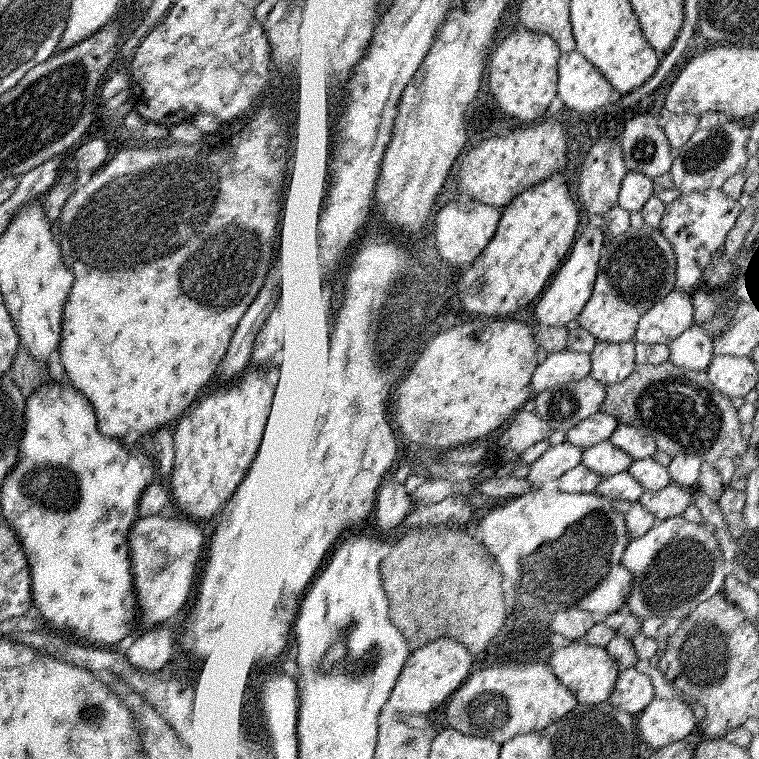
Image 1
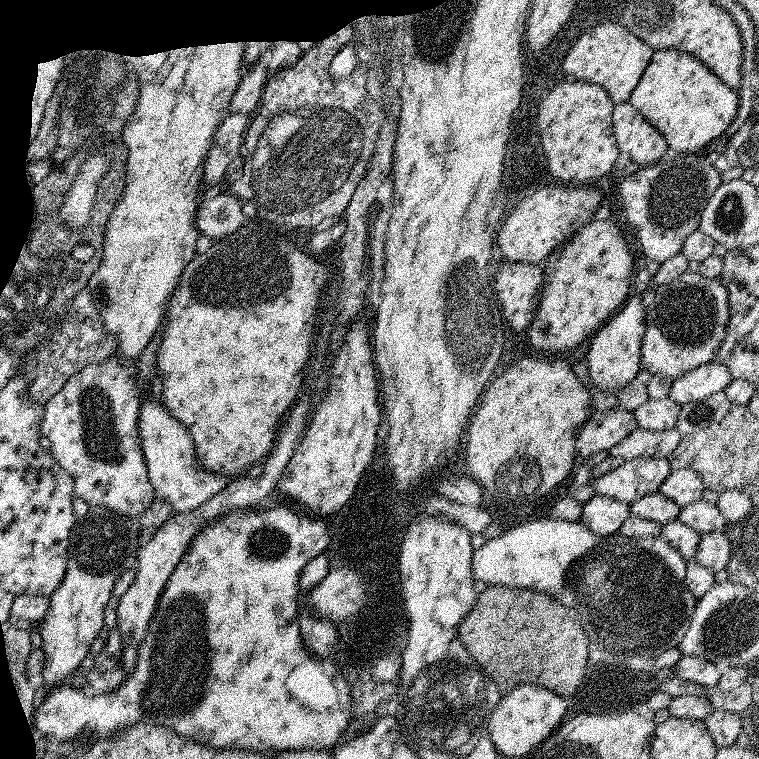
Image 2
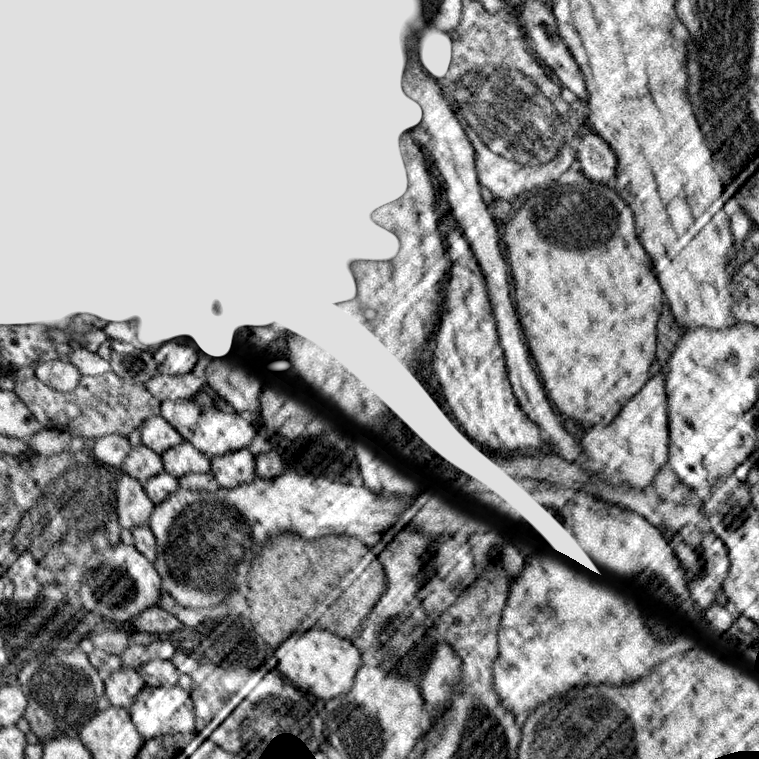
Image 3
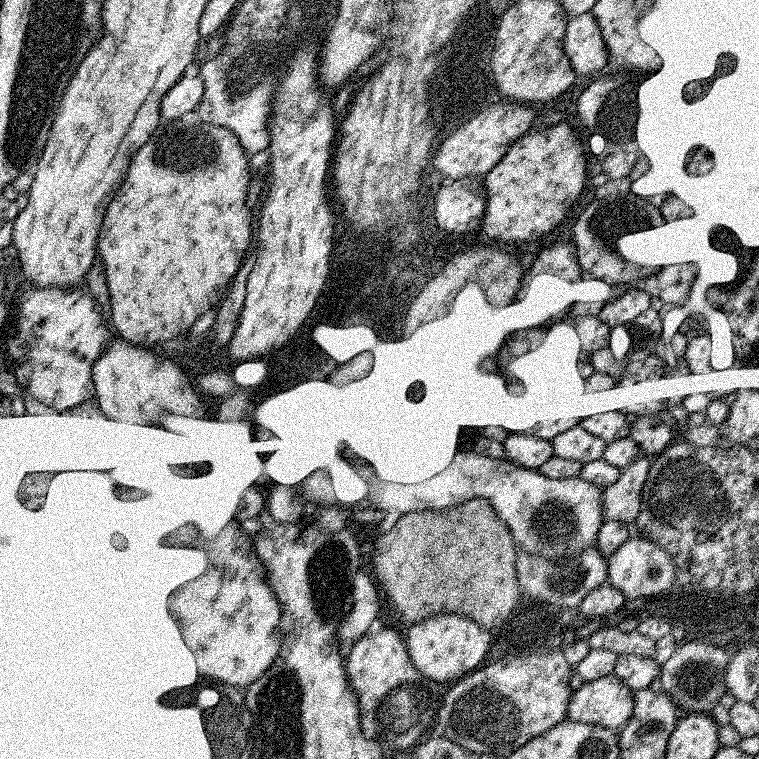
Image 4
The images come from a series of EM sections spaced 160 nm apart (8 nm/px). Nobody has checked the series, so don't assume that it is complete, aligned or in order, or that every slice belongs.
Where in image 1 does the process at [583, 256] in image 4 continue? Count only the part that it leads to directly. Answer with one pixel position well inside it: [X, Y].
[633, 273]

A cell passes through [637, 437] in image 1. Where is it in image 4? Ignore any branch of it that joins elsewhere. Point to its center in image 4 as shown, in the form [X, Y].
[612, 425]

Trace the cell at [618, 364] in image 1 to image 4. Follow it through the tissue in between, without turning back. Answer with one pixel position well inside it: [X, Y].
[586, 334]

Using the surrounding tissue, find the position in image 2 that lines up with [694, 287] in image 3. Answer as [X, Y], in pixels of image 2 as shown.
[121, 343]

